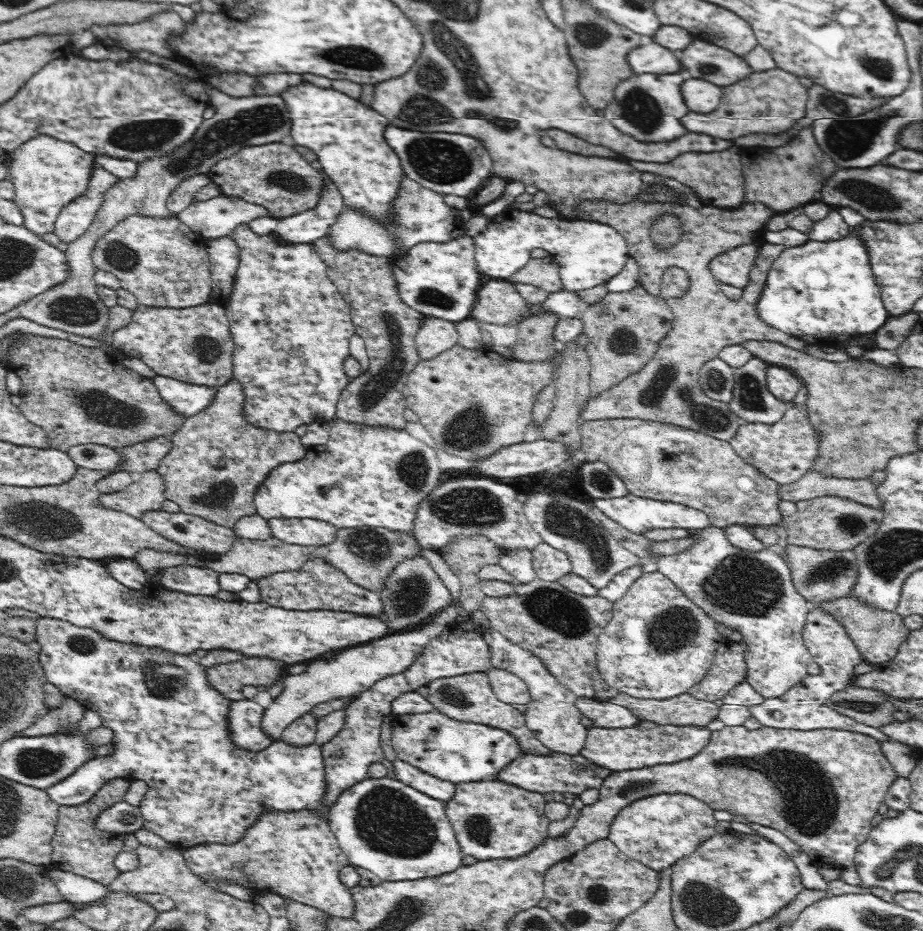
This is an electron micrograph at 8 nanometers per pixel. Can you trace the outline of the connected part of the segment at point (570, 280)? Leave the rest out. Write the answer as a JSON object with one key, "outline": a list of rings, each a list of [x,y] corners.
{"outline":[[[508,208],[504,213],[494,217],[491,226],[488,226],[488,229],[479,236],[474,237],[474,241],[476,246],[475,259],[480,273],[484,273],[492,279],[508,280],[512,274],[528,264],[530,252],[535,248],[540,248],[546,250],[549,255],[556,259],[564,289],[576,292],[606,284],[610,278],[625,268],[625,262],[630,257],[626,240],[610,225],[584,218],[577,221],[568,221],[559,216],[556,219],[548,219],[538,216],[534,212],[521,211],[515,208]]]}

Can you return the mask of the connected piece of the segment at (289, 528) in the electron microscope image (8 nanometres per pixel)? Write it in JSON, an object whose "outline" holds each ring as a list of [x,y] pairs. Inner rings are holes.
{"outline":[[[318,518],[270,519],[272,535],[277,539],[300,546],[326,546],[336,542],[338,526]]]}

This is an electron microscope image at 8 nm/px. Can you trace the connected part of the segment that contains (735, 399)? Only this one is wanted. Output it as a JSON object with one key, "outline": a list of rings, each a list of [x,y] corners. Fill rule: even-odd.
{"outline":[[[753,357],[734,370],[733,395],[727,405],[745,423],[774,424],[789,407],[769,391],[766,380],[768,366],[768,363]]]}

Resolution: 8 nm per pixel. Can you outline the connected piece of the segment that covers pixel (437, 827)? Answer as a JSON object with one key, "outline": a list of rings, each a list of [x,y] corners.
{"outline":[[[389,777],[372,778],[357,782],[343,790],[330,806],[329,826],[338,844],[348,857],[349,864],[369,870],[382,881],[407,881],[432,878],[458,870],[464,853],[446,814],[446,803],[430,798],[427,794]]]}

